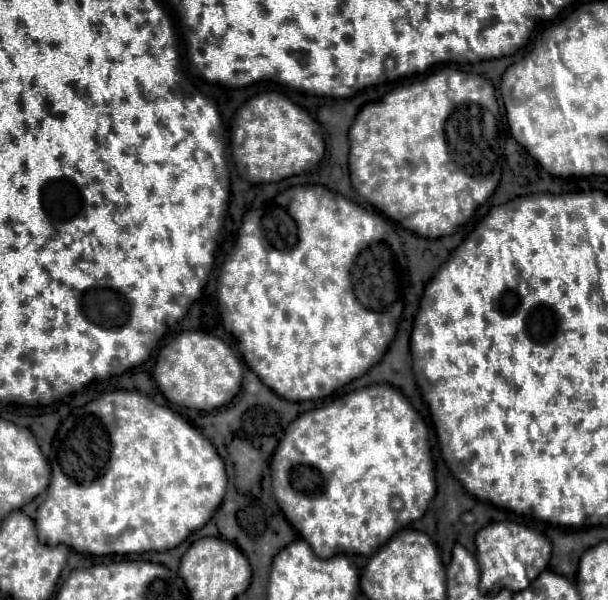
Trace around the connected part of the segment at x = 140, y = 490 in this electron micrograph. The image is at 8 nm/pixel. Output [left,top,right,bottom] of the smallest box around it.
[36,391,228,555]

